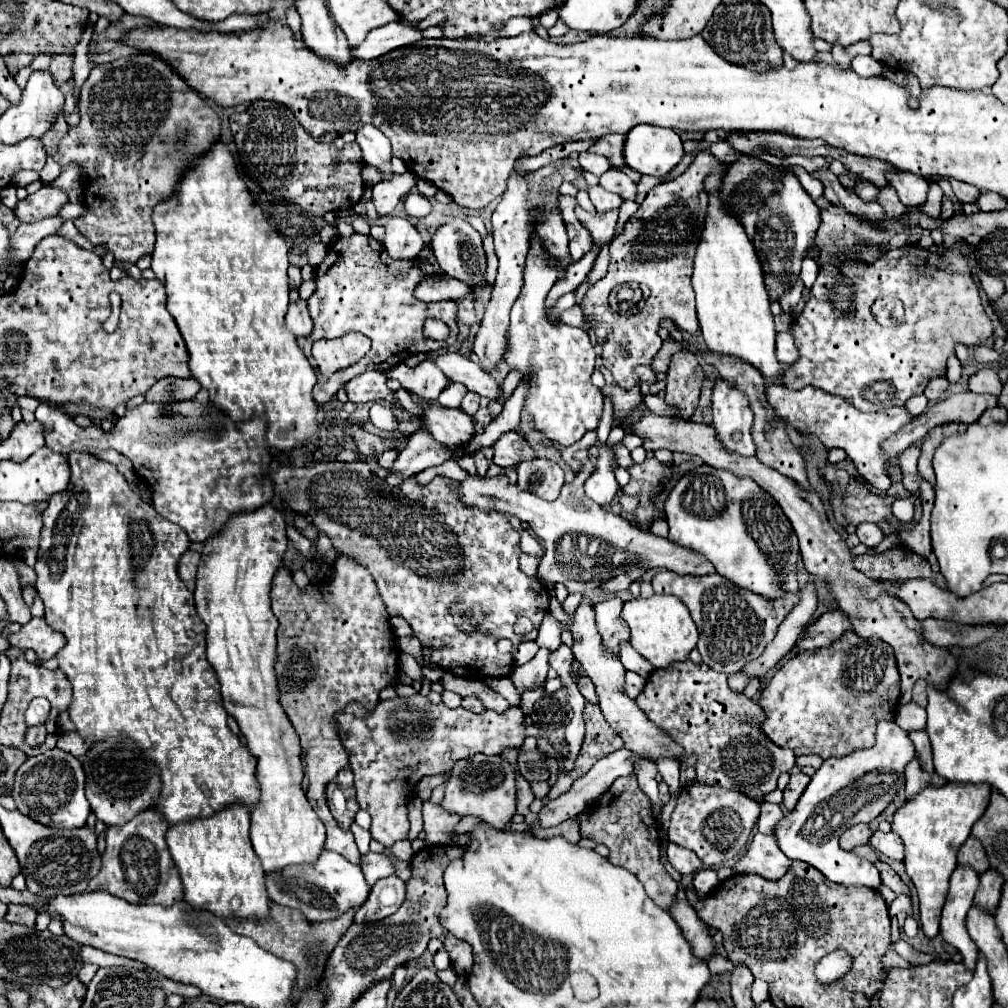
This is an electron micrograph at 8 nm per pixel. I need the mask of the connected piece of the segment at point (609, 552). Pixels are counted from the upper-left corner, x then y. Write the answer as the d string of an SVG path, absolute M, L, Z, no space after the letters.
M589 449L579 450L574 459L582 462L583 470L571 483L565 483L557 501L543 501L529 491L519 491L517 485L509 485L505 475L479 479L469 477L461 481L461 499L469 505L477 505L481 509L495 509L501 513L517 515L521 521L527 521L537 537L545 543L545 555L539 563L537 575L547 581L547 585L563 583L569 593L587 593L589 589L599 587L607 579L613 579L619 573L625 573L631 567L645 569L669 569L679 575L689 573L713 573L713 565L705 563L701 555L693 555L693 551L669 543L669 539L657 537L649 531L637 529L631 521L623 519L613 511L605 511L597 507L585 493L583 483L594 471L589 460Z

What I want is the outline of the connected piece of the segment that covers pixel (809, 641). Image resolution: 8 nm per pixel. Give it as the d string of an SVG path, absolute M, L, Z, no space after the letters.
M827 611L823 613L815 623L811 623L805 631L805 637L799 641L799 649L819 649L829 647L835 639L839 639L843 633L851 631L853 623L849 621L849 615L843 611Z

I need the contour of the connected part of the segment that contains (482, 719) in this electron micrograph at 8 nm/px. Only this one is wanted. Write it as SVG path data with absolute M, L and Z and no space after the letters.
M419 693L407 699L395 697L391 701L381 701L375 715L361 711L361 707L347 707L337 721L341 723L343 745L355 773L357 803L373 819L369 829L373 839L385 847L407 839L407 801L421 777L449 773L457 759L475 753L501 755L503 749L517 749L525 739L523 711L517 707L511 707L505 713L485 711L477 715L463 707L449 709L443 703L433 705Z

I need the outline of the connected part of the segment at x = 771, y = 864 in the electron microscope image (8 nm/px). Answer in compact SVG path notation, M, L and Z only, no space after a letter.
M757 833L747 853L733 865L737 873L757 873L765 879L779 879L785 875L793 861L779 849L771 835Z

